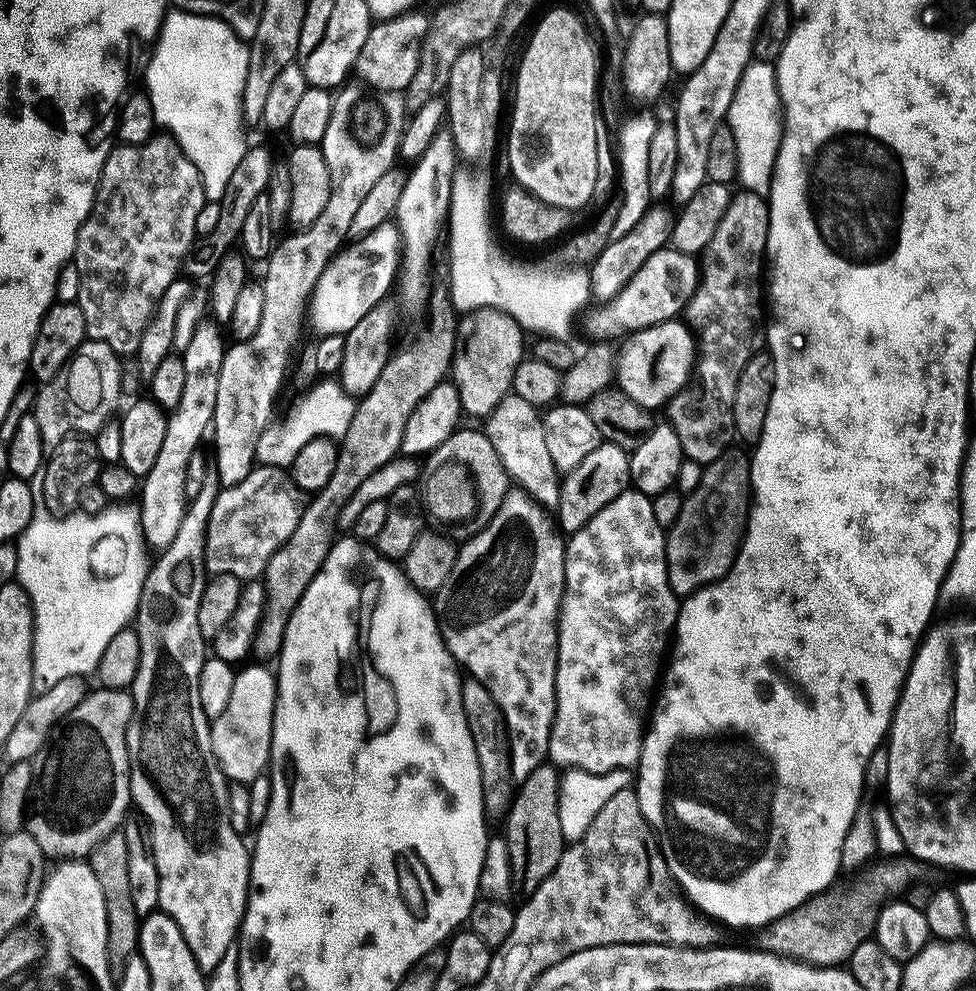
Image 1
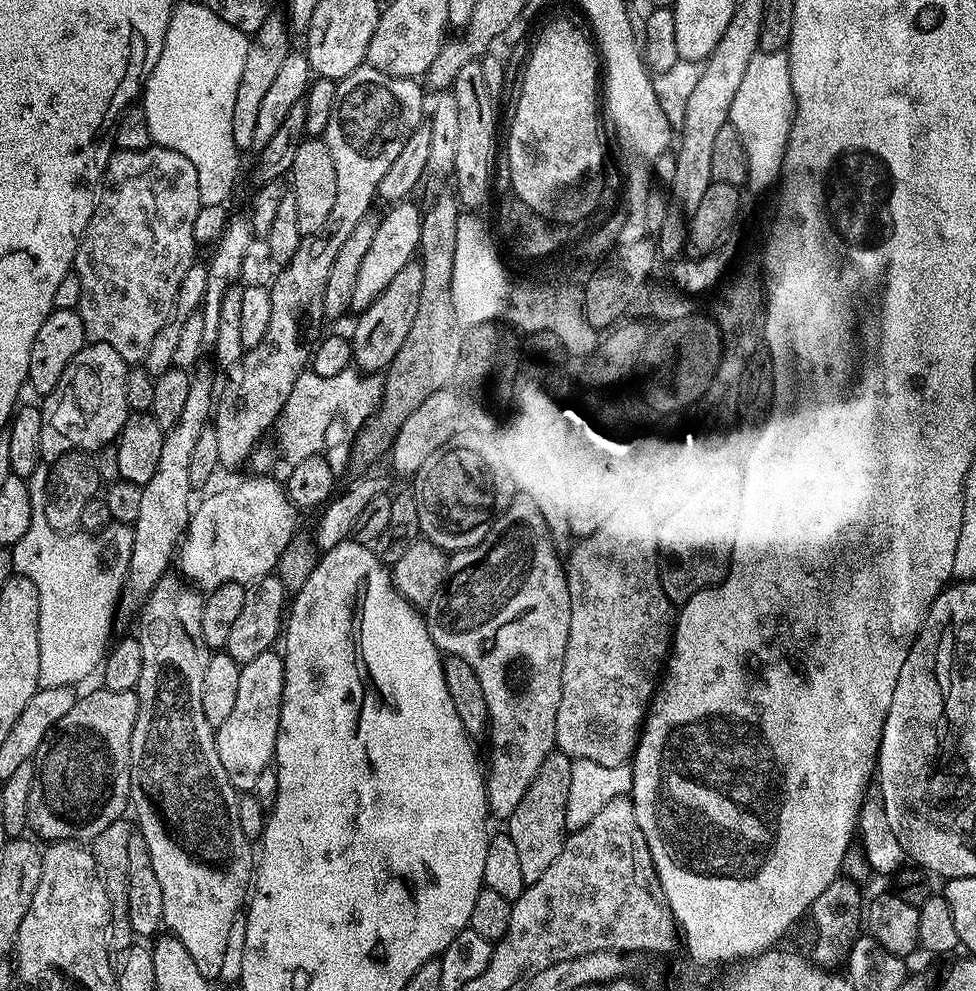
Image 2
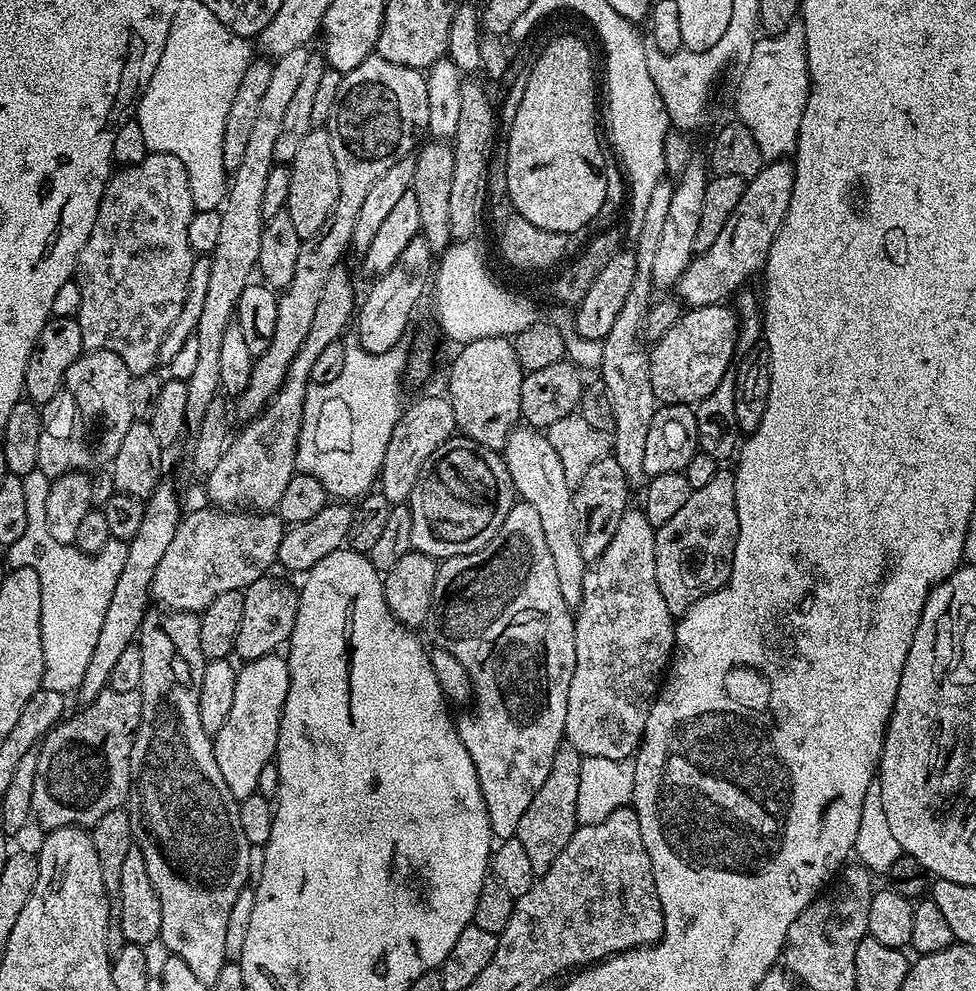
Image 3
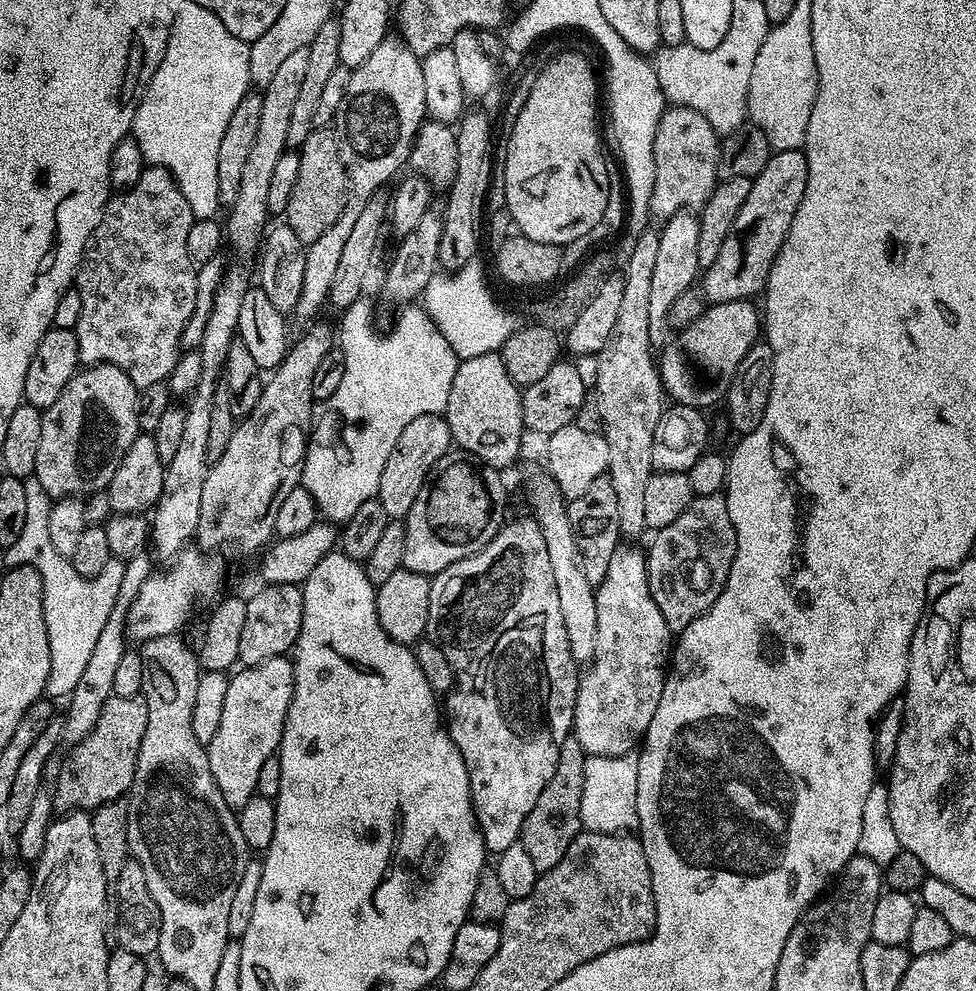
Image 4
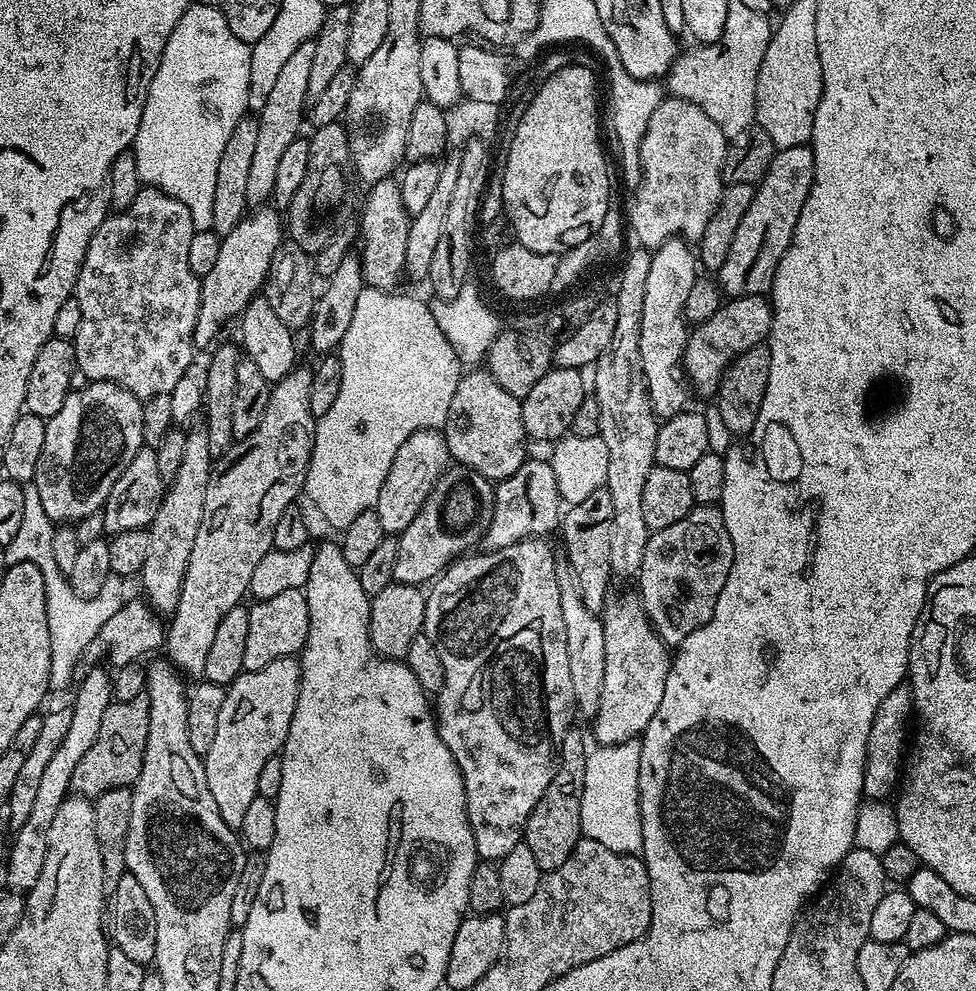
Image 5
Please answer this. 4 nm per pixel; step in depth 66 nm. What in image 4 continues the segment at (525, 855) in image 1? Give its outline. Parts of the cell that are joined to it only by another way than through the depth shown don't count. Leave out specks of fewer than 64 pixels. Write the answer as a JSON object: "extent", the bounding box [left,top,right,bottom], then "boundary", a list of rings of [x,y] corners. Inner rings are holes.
{"extent":[518,734,586,873],"boundary":[[[569,734],[566,742],[562,742],[562,750],[558,750],[558,770],[550,782],[546,782],[546,790],[538,794],[538,802],[534,802],[534,810],[526,814],[526,822],[520,831],[518,843],[530,854],[537,873],[549,872],[566,854],[570,842],[582,830],[580,822],[580,803],[582,802],[582,782],[586,778],[586,753],[584,747]]]}

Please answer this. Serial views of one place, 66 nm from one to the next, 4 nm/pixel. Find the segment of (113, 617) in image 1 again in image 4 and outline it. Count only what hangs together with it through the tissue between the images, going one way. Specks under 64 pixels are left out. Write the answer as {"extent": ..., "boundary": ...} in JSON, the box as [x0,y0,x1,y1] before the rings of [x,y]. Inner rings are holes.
{"extent":[3,478,125,698],"boundary":[[[35,478],[25,479],[24,489],[26,522],[18,542],[14,542],[14,546],[3,553],[5,565],[29,564],[34,566],[34,570],[38,570],[42,578],[46,634],[50,642],[50,674],[46,692],[52,698],[67,698],[94,651],[98,634],[102,634],[102,626],[106,626],[106,618],[110,618],[110,610],[114,610],[118,586],[122,586],[125,561],[115,558],[108,560],[104,569],[91,578],[78,574],[71,559],[54,550],[53,543],[50,542],[50,535],[47,533],[50,497],[46,490],[42,490],[42,482]]]}

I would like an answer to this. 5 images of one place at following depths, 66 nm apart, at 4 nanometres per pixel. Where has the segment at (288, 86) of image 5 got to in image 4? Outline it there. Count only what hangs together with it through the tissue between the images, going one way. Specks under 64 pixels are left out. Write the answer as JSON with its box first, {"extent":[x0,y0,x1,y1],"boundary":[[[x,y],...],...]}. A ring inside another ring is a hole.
{"extent":[226,48,310,253],"boundary":[[[307,48],[294,50],[294,54],[289,54],[282,61],[282,66],[278,66],[274,78],[270,78],[270,82],[263,85],[262,119],[258,125],[258,135],[254,141],[254,147],[250,149],[250,159],[245,163],[241,184],[238,186],[238,198],[234,198],[234,202],[227,211],[229,214],[228,222],[226,221],[226,240],[228,244],[232,243],[232,248],[236,252],[253,251],[252,253],[255,253],[261,247],[262,237],[270,220],[268,210],[270,181],[278,158],[282,158],[282,154],[288,148],[286,133],[290,127],[290,117],[306,75],[309,59],[310,54]]]}

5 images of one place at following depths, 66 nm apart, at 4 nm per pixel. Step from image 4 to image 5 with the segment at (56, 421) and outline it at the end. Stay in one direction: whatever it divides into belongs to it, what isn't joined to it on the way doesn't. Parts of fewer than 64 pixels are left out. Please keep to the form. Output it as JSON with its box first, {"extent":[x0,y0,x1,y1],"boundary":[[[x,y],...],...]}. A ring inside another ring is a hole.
{"extent":[34,380,145,526],"boundary":[[[93,380],[85,385],[85,388],[77,387],[69,392],[66,402],[62,402],[62,410],[46,422],[46,443],[42,445],[42,458],[38,458],[34,481],[38,498],[42,498],[42,510],[46,510],[48,517],[60,526],[75,525],[87,515],[101,511],[108,501],[110,490],[114,490],[114,482],[122,478],[122,470],[126,470],[134,454],[145,447],[142,438],[142,401],[130,394],[130,390],[109,380]]]}

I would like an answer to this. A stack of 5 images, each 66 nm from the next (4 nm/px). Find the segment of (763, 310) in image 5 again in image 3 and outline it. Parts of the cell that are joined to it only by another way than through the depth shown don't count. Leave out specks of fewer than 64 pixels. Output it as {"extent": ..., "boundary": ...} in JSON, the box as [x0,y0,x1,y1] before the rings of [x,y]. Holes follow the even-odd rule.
{"extent":[651,303,738,406],"boundary":[[[708,303],[689,307],[692,309],[689,312],[687,309],[680,320],[651,345],[651,371],[657,377],[672,376],[671,403],[696,406],[700,396],[714,395],[732,364],[732,355],[738,352],[738,317],[735,311],[731,307]]]}

